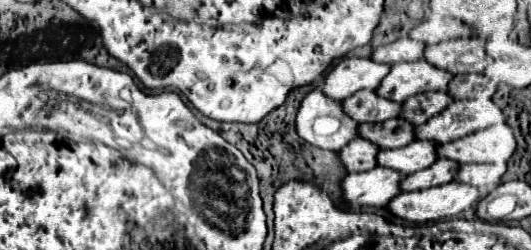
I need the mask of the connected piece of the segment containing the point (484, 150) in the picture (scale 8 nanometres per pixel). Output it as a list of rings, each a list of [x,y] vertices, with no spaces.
[[[505,123],[491,125],[447,145],[439,145],[437,155],[457,163],[505,163],[515,151],[515,137]]]

